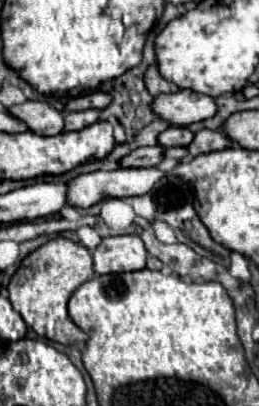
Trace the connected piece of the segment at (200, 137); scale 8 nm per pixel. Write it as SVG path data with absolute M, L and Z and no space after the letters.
M201 129L195 133L193 143L189 145L189 155L201 155L201 153L211 153L219 149L231 147L231 139L223 131L211 131L211 129Z

